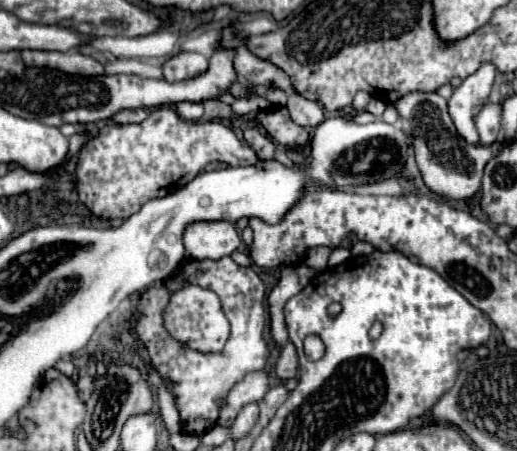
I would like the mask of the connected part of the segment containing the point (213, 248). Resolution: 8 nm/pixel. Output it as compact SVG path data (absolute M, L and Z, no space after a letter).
M197 221L187 225L183 233L185 255L197 261L221 259L231 255L241 243L233 223L227 221Z

